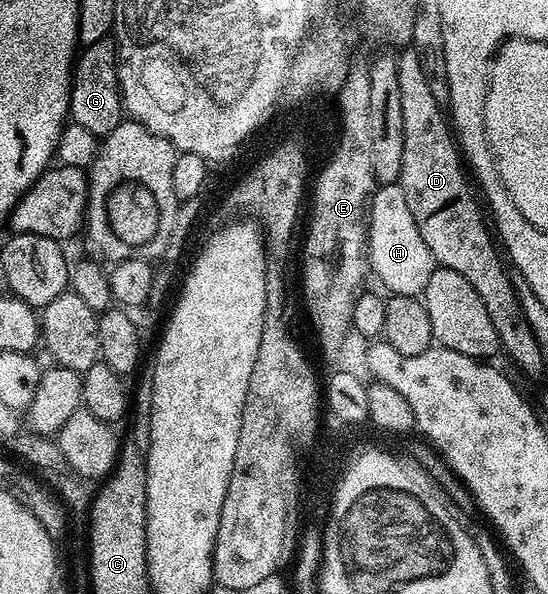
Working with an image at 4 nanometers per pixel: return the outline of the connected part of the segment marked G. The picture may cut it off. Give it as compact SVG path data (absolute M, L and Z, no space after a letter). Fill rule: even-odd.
M106 39L91 43L80 50L73 67L73 86L69 96L69 117L72 124L87 127L91 135L103 139L123 120L121 84L117 74L117 43Z

